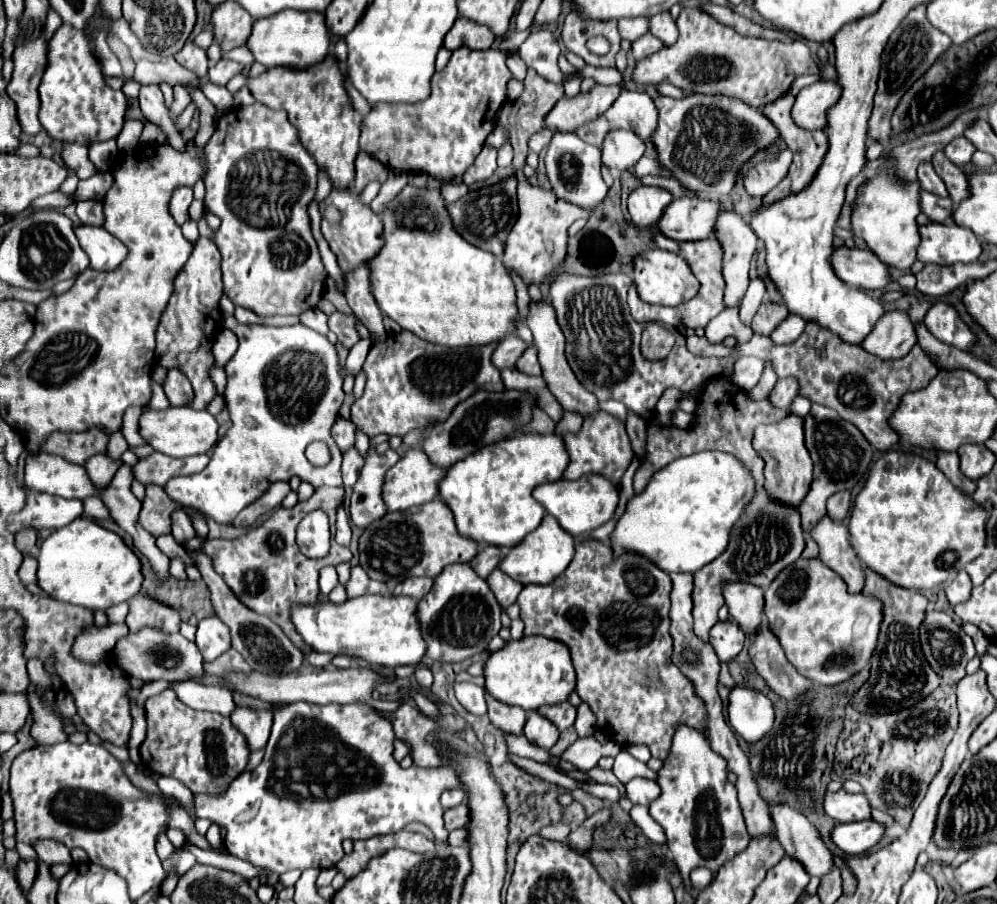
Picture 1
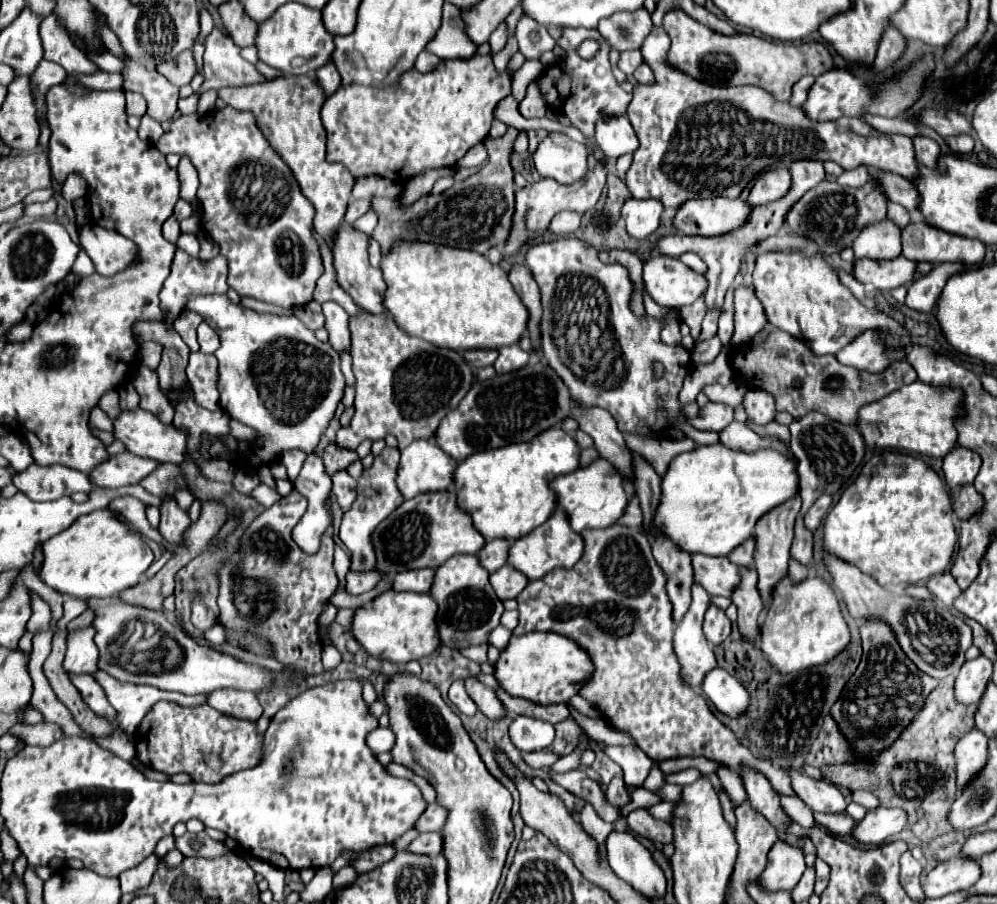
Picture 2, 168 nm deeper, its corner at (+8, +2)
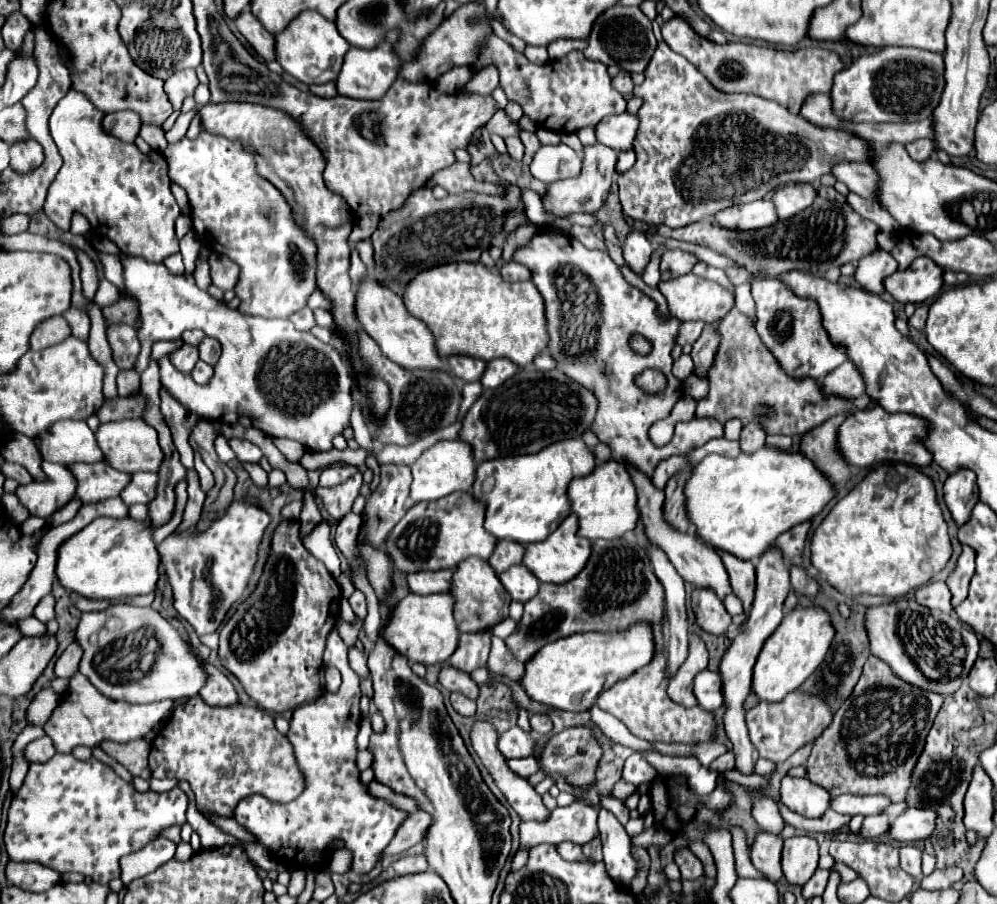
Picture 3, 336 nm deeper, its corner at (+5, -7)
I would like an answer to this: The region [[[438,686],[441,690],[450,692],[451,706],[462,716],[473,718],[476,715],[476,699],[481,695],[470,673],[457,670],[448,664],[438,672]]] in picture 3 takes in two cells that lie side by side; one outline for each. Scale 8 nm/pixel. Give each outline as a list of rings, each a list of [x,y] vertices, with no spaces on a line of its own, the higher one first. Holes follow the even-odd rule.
[[[448,664],[438,672],[438,686],[441,690],[450,693],[460,692],[472,700],[476,700],[481,695],[481,688],[477,687],[470,673],[457,670],[453,665]]]
[[[453,692],[450,694],[451,706],[456,712],[459,712],[462,716],[473,718],[476,715],[476,700],[472,700],[460,692]]]

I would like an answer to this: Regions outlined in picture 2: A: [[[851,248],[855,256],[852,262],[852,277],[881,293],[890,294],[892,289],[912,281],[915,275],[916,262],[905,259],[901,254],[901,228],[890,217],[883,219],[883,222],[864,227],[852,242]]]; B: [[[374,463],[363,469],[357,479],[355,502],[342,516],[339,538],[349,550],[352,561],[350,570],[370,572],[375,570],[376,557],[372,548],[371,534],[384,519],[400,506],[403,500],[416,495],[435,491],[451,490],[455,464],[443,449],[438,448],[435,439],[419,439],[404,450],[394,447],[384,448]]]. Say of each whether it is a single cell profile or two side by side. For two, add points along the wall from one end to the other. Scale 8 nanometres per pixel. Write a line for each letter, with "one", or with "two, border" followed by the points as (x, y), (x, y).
A: two, border (901, 254), (891, 259), (855, 258)
B: two, border (401, 450), (394, 475), (394, 483), (403, 499)

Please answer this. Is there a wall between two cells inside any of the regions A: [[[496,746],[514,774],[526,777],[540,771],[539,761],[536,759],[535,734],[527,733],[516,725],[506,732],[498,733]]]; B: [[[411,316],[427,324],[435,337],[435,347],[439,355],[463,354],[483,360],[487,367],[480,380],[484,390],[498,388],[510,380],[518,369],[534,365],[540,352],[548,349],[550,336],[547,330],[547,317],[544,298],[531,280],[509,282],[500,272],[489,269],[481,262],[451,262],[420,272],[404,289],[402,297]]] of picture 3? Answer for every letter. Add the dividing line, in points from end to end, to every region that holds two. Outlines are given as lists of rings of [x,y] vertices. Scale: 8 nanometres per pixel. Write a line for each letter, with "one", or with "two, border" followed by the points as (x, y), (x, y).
A: two, border (535, 754), (520, 757), (506, 759)
B: two, border (486, 363), (493, 358), (506, 357), (518, 368)

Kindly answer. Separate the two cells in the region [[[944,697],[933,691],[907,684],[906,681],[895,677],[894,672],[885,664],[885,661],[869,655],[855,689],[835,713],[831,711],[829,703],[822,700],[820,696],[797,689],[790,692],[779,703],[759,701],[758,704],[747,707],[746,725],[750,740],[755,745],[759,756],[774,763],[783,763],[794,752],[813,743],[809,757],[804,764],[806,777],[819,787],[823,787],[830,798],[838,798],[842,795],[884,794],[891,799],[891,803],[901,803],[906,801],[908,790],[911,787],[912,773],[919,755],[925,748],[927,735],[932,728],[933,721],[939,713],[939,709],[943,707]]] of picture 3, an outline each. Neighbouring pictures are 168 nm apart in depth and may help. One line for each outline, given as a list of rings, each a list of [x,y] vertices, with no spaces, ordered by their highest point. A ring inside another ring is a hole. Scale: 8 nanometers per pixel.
[[[869,655],[852,694],[844,700],[839,710],[835,711],[832,724],[813,743],[809,757],[804,764],[807,779],[823,787],[832,799],[842,795],[884,794],[891,799],[891,803],[906,801],[908,790],[911,787],[912,773],[919,755],[925,748],[933,721],[939,709],[943,707],[944,697],[933,691],[907,684],[906,681],[895,677],[894,672],[885,664],[885,661]]]
[[[797,689],[779,703],[759,701],[758,704],[747,707],[746,725],[750,740],[759,756],[774,763],[783,763],[803,746],[816,742],[824,730],[832,724],[833,715],[826,700],[822,700],[814,693]]]

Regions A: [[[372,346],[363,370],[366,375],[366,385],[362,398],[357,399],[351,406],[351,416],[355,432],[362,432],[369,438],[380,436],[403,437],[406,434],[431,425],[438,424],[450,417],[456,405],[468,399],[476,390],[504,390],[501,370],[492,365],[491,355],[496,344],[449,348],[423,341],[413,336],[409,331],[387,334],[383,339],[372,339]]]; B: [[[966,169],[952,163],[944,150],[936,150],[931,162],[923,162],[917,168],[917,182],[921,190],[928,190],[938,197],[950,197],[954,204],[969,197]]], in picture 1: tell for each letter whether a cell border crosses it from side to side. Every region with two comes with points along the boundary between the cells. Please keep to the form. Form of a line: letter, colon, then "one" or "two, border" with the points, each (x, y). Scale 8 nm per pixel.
A: one
B: two, border (931, 161), (935, 172), (943, 181), (950, 196)

